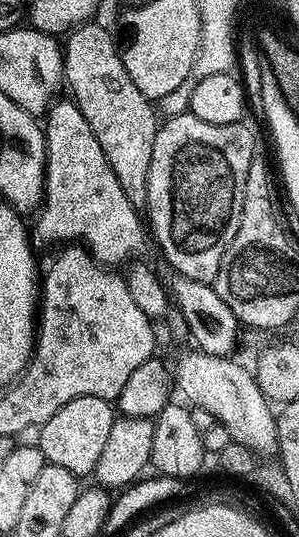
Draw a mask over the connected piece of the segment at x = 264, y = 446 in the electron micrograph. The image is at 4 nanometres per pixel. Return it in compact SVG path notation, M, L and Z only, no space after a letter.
M191 348L188 354L180 356L179 363L174 363L174 385L178 393L180 390L188 398L186 401L191 406L206 408L218 425L229 428L232 442L245 444L245 448L249 448L256 456L274 455L279 449L276 411L255 382L254 373L235 360L231 356L221 358Z

